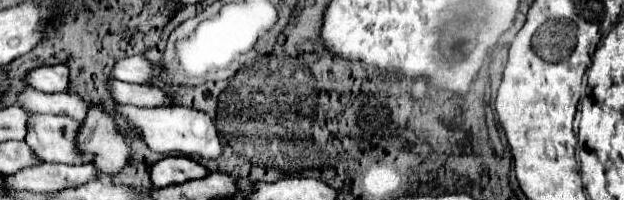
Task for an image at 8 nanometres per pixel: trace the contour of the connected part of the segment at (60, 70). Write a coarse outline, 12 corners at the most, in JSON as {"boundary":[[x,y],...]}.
{"boundary":[[64,64],[42,66],[26,76],[42,92],[68,92],[70,70]]}

